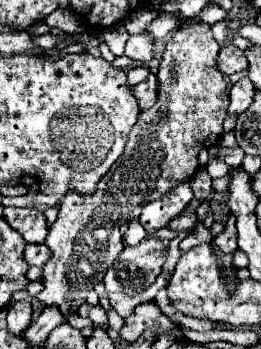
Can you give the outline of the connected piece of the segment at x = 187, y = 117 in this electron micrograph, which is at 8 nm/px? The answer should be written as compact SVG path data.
M198 17L188 19L168 41L164 57L158 67L158 91L162 91L162 99L138 117L138 123L128 135L128 143L120 159L110 167L110 171L98 181L96 191L90 195L82 195L76 189L70 189L66 197L62 199L58 219L54 225L50 225L50 233L46 237L46 245L52 249L52 259L44 267L44 291L36 297L44 305L58 305L64 313L66 323L70 323L76 329L90 327L90 319L82 319L72 315L78 305L82 305L88 297L88 293L94 289L96 283L100 283L106 275L108 265L118 257L118 253L124 249L122 235L120 235L120 219L134 219L140 215L142 207L150 201L160 199L166 191L170 191L176 183L184 179L192 179L198 171L198 153L202 147L216 145L222 131L222 123L226 119L228 109L228 85L224 75L216 69L216 55L220 51L220 45L212 37L212 29L208 23L202 23Z

